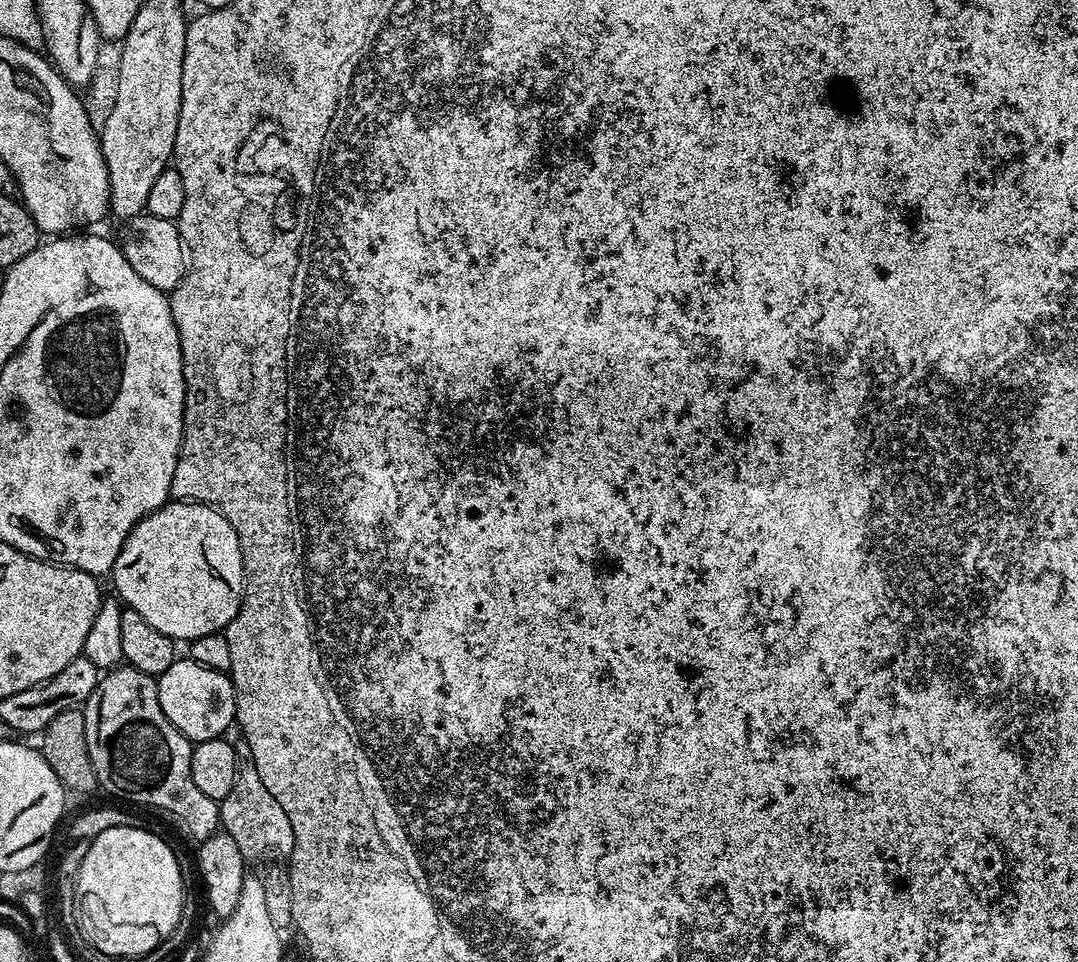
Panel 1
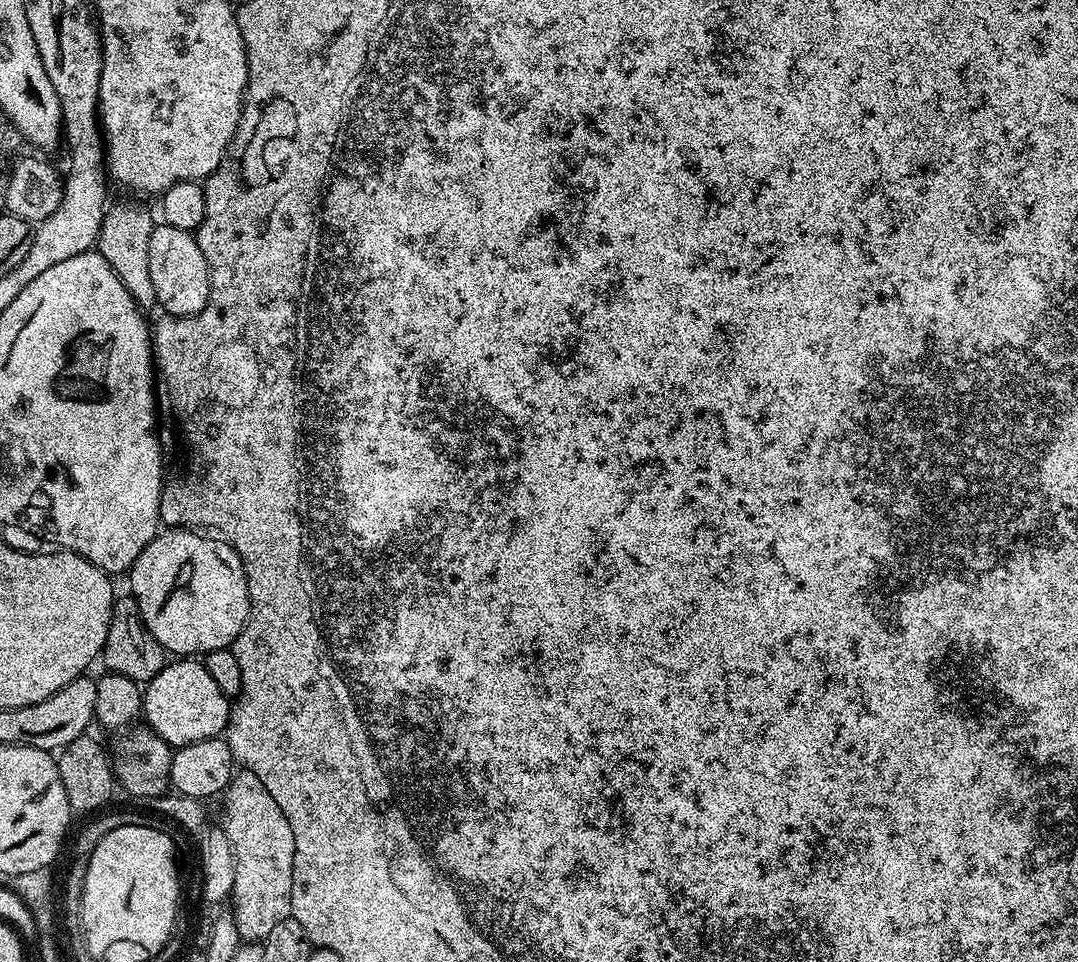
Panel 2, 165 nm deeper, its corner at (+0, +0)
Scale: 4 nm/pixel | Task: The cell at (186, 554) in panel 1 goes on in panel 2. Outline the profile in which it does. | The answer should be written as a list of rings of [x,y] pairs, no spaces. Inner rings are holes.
[[[186,528],[161,531],[148,543],[146,550],[138,554],[126,579],[132,583],[130,595],[138,602],[146,630],[150,630],[165,653],[173,657],[200,658],[214,650],[231,648],[248,621],[248,583],[244,563],[227,540],[215,535]]]

